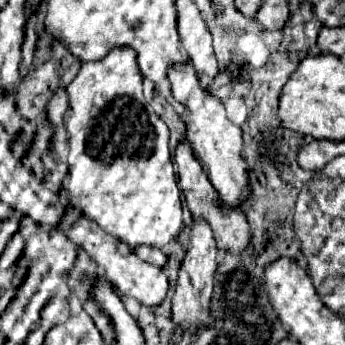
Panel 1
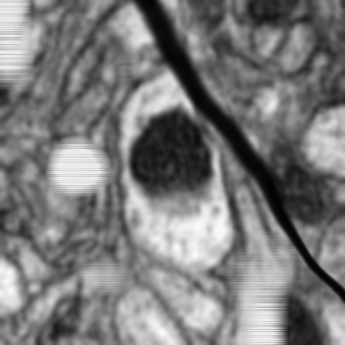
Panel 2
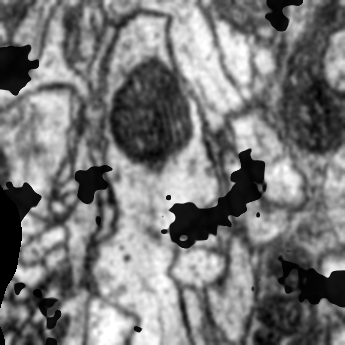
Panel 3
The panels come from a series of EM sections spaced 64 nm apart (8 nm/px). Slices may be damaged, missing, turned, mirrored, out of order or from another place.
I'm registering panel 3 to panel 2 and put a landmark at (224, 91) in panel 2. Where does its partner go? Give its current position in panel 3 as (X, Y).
(240, 12)

